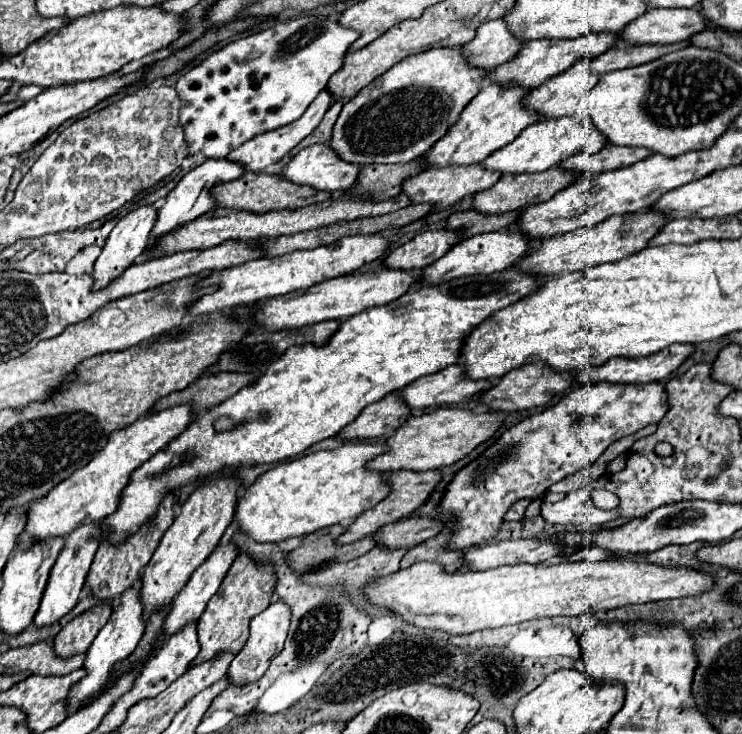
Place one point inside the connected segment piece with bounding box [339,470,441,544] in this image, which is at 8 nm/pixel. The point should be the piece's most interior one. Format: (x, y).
(409, 490)

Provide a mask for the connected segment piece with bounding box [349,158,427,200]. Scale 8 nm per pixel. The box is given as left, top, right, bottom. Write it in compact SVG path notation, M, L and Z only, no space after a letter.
M419 158L407 164L373 164L373 166L363 166L357 184L349 190L357 196L363 194L373 194L375 198L395 198L401 192L401 184L423 172L427 164Z

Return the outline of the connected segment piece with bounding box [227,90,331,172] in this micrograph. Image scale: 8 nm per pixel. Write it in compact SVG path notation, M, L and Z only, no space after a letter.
M323 90L323 92L309 104L309 108L305 110L305 114L303 114L299 120L295 120L295 124L283 126L283 128L279 128L279 130L275 130L275 132L265 132L263 136L255 136L255 140L249 140L247 144L241 144L239 148L231 150L231 154L227 156L227 160L233 160L233 162L241 164L241 166L243 166L245 170L249 170L249 172L261 172L261 170L265 170L269 164L279 162L287 152L291 152L305 136L309 136L309 134L317 128L317 124L321 122L323 114L329 110L329 106L331 106L331 94Z

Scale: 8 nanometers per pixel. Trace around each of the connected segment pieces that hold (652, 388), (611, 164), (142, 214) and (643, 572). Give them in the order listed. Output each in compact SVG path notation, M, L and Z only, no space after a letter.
M599 382L583 388L571 390L563 400L559 400L555 406L545 408L539 414L529 416L527 420L515 424L509 428L493 446L489 446L475 462L459 470L453 478L453 482L447 486L447 492L441 500L441 510L453 512L457 522L453 530L453 538L449 548L465 550L473 544L487 542L493 538L501 524L503 514L521 498L533 498L543 494L551 484L571 476L573 472L579 472L593 464L615 440L635 434L647 424L657 424L669 410L667 404L667 390L661 382L649 382L649 384L609 384Z
M607 146L605 148L605 152L601 152L601 154L597 154L597 158L601 156L603 158L603 162L607 162L607 164L603 164L603 166L607 166L607 168L621 168L621 166L631 166L631 164L635 164L635 162L639 162L639 160L643 160L643 158L647 158L651 154L651 150L649 148L631 148L631 146Z
M141 206L135 212L129 212L125 218L119 220L119 224L113 228L109 238L105 240L105 246L101 248L101 254L99 254L97 262L95 262L95 268L93 268L93 286L91 286L93 292L97 292L101 288L107 288L147 248L147 236L151 232L153 224L155 224L155 216L157 216L157 210L153 206Z
M617 558L601 562L563 560L553 566L513 564L477 572L445 572L437 562L423 562L387 578L373 580L365 594L373 604L403 616L405 622L419 628L443 630L455 636L545 616L579 616L583 612L597 614L629 604L699 596L709 592L713 584L715 578L703 574L701 570Z

